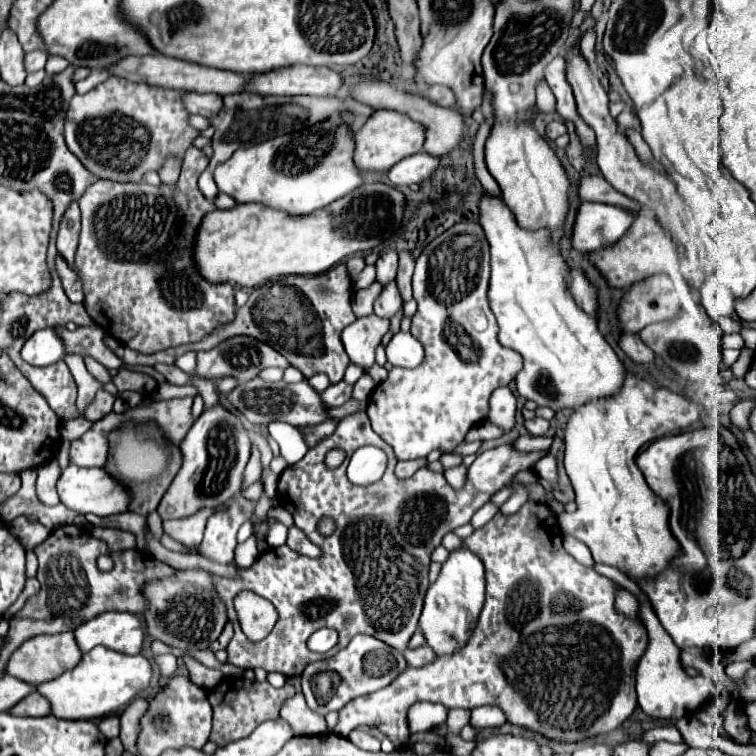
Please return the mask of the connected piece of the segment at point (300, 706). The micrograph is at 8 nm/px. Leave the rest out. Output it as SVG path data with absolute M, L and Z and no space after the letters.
M301 692L297 694L285 700L285 704L281 706L281 718L289 722L295 736L325 734L327 732L325 718L321 718L319 714L313 714L305 704L305 698L301 696Z

